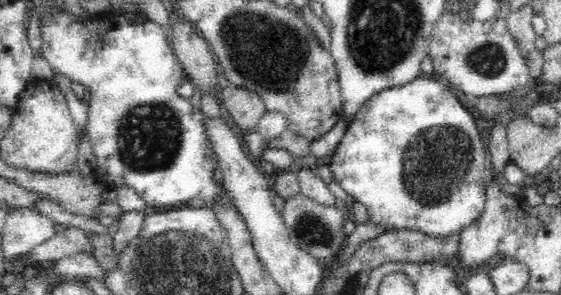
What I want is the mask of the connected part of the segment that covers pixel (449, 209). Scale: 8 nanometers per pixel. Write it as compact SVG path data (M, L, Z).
M421 74L415 80L407 82L403 86L382 90L374 94L366 105L359 110L359 114L353 118L353 122L348 123L347 130L327 165L333 173L334 181L339 182L341 188L353 198L353 201L360 202L360 205L366 206L369 215L368 220L373 224L384 224L387 231L418 230L423 234L434 235L435 238L443 238L444 235L463 232L471 222L475 222L479 218L486 200L486 182L490 177L489 157L485 154L485 148L483 148L481 136L477 132L475 120L467 112L465 104L451 94L451 86L443 86L439 80L433 80L433 77L427 78L425 74Z

